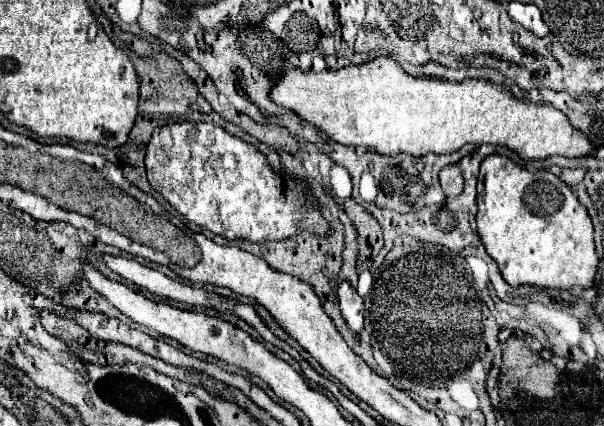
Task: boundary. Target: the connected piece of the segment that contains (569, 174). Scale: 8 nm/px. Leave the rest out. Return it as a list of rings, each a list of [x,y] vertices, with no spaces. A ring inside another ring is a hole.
[[[578,167],[578,169],[562,169],[560,179],[562,179],[568,187],[574,187],[580,179],[584,179],[584,175],[586,175],[586,169],[584,169],[584,167]]]

